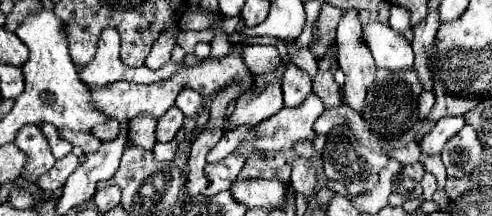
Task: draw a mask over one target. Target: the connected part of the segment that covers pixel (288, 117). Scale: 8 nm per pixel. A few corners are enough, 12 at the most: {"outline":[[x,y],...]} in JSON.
{"outline":[[310,93],[256,127],[252,151],[290,149],[314,139],[324,103]]}

